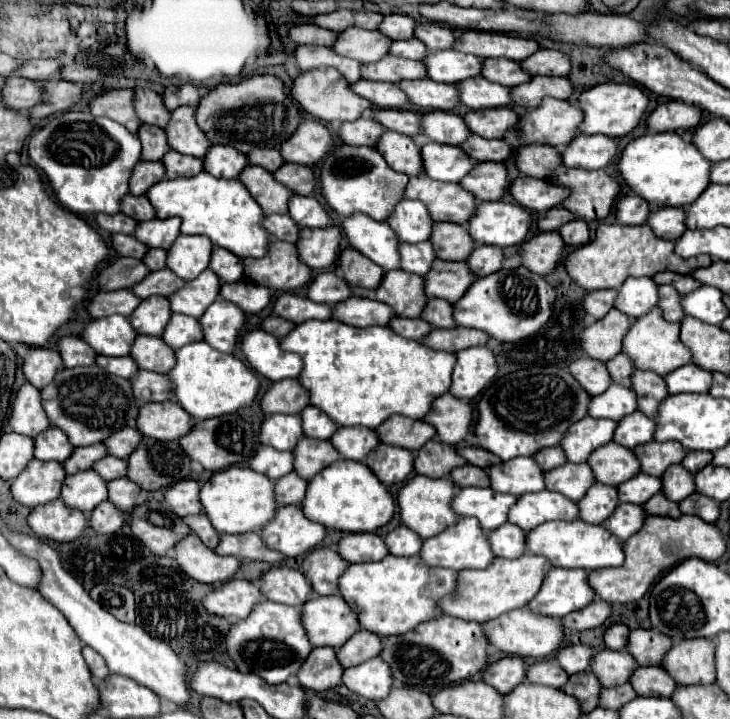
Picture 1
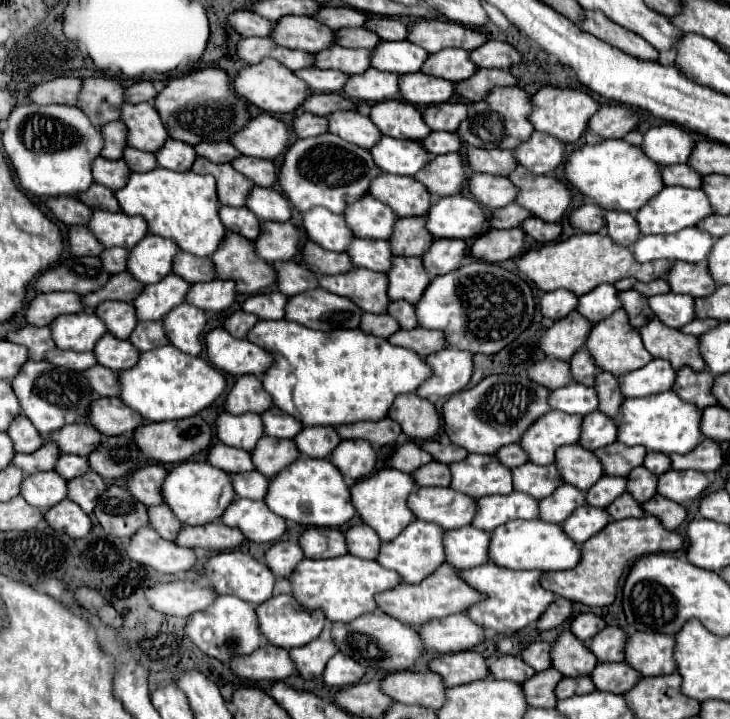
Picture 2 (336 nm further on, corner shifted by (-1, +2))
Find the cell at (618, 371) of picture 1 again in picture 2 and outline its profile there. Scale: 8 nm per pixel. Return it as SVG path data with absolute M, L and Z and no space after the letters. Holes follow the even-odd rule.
M579 349L571 359L569 359L569 367L571 367L571 375L577 383L593 387L595 385L595 365L591 365L591 357L587 357L587 353L583 353L583 349Z

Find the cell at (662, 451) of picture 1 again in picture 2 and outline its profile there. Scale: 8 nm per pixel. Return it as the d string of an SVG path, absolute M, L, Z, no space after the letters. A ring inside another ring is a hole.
M619 441L593 451L593 455L603 465L603 473L605 475L615 475L615 477L627 477L627 473L631 469L643 465L645 453L647 453L647 449L641 447L641 445L627 447L627 445L619 443Z

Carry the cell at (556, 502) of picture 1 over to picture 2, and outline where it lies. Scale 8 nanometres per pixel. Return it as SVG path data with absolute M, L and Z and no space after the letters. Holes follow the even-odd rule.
M519 491L509 495L487 495L477 499L477 513L471 523L477 529L491 533L495 527L513 519L537 519L537 503L537 499Z

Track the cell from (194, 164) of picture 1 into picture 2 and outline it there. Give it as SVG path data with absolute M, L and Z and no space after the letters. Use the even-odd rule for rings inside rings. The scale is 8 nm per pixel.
M127 147L123 149L123 161L127 163L127 167L131 171L151 171L157 167L157 161L155 161L155 153L145 153L145 151L137 151L133 147Z

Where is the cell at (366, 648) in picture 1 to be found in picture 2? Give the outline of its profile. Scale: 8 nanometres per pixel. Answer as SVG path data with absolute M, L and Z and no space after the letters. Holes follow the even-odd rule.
M328 621L319 637L303 647L295 647L289 651L291 661L295 663L295 671L301 679L315 679L321 677L325 663L337 653L335 643L331 641L331 627L333 622Z

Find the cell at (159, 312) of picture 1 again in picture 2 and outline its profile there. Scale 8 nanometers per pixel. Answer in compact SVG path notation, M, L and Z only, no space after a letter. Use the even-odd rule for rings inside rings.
M103 301L95 307L93 311L97 317L101 317L101 321L105 323L107 331L113 337L119 339L129 339L131 331L137 325L137 317L133 311L131 303L121 303L121 301Z

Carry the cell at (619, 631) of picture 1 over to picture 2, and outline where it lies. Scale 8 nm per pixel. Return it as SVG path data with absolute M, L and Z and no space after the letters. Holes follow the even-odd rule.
M579 613L571 619L571 631L583 643L589 643L591 637L599 633L603 627L605 627L605 621L595 613Z

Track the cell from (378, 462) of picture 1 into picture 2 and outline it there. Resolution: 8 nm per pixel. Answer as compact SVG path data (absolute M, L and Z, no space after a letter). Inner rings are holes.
M341 441L329 455L329 461L343 477L359 481L375 471L375 451L367 441Z

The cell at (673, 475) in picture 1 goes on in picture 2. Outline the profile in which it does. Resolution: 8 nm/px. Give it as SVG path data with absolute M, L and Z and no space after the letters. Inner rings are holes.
M637 467L627 475L627 491L637 503L643 503L655 495L655 481L657 477L653 473L647 473L647 469Z

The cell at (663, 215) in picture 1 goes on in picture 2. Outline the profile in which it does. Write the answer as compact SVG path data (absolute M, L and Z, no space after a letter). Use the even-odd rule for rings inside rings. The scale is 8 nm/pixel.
M605 213L605 231L621 247L631 247L639 239L639 225L631 213Z

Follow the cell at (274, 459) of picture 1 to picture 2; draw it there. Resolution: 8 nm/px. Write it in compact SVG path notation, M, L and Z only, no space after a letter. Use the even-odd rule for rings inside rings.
M215 443L215 445L209 447L207 461L213 467L223 469L227 473L239 473L239 471L251 471L251 469L255 469L249 451L227 447L223 443Z

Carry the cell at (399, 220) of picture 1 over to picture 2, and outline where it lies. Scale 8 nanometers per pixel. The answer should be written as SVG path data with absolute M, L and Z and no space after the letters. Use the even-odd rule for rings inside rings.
M363 195L355 203L347 205L343 217L355 237L369 237L369 239L391 237L391 229L397 219L397 215L391 213L387 205L375 201L371 195Z

